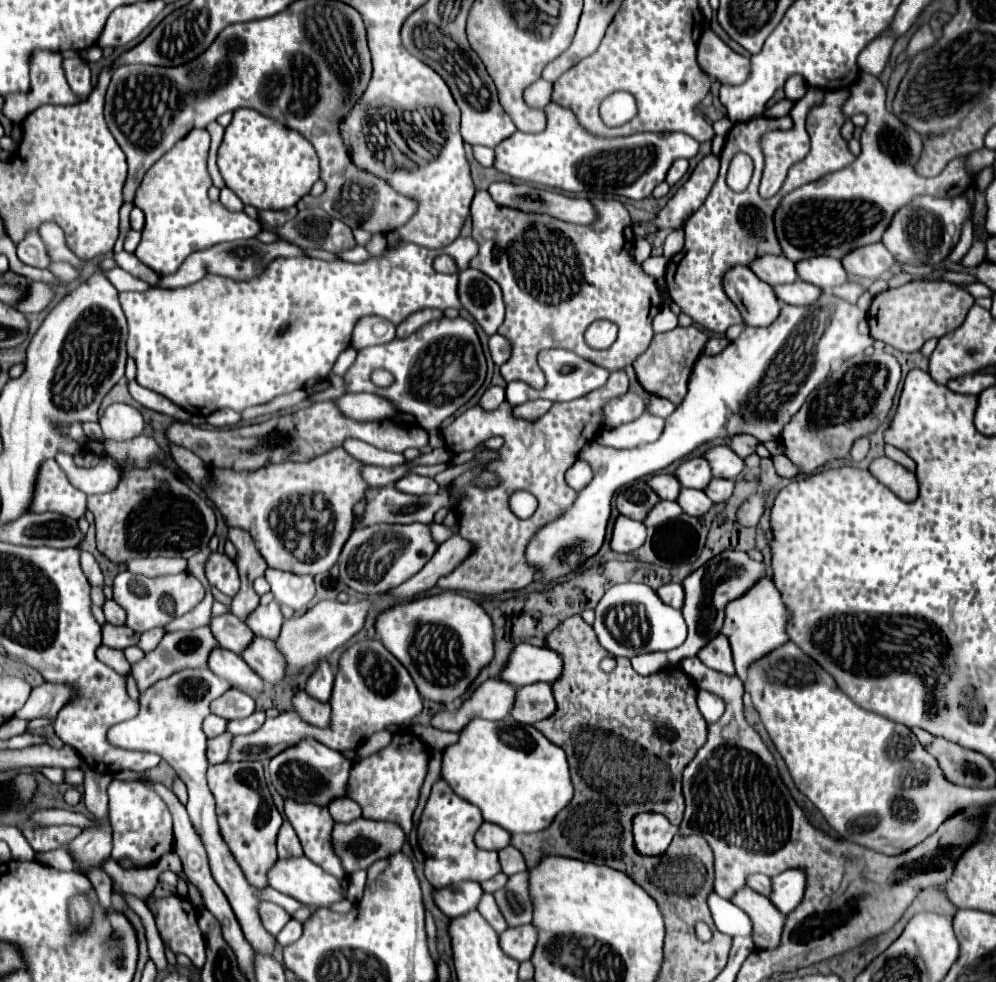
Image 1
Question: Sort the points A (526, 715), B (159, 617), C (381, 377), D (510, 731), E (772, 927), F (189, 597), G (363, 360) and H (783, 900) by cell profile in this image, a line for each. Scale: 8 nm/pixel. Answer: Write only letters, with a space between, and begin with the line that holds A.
A
B F
C
D
E
G
H

